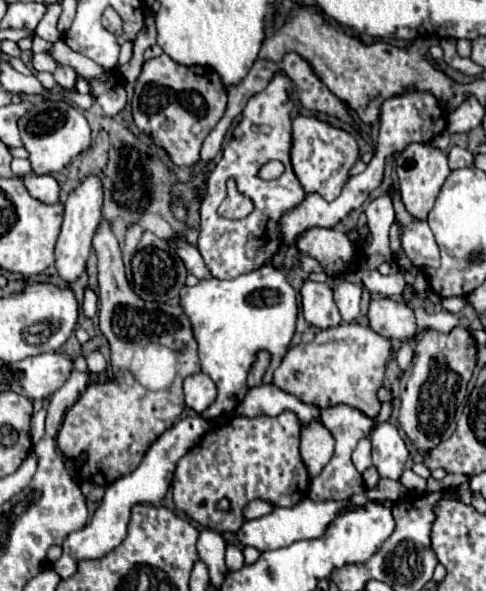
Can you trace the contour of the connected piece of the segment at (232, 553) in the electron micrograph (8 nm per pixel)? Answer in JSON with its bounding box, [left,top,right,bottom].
[225,545,243,571]

